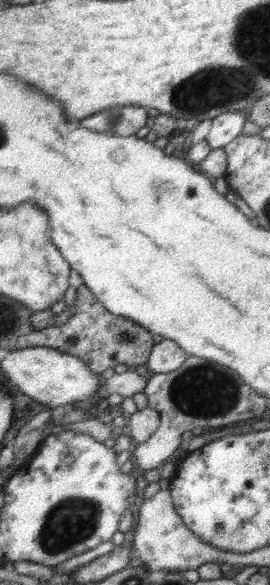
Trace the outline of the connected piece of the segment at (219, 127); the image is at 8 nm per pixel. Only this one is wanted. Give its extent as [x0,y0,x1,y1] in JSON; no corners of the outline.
[205,111,246,150]

